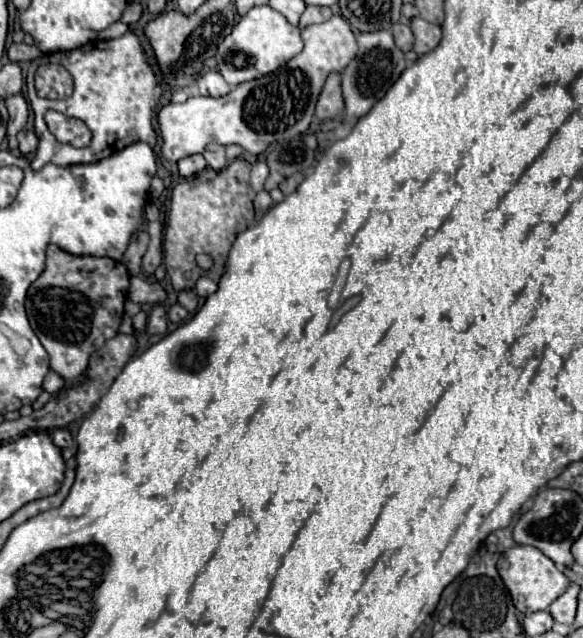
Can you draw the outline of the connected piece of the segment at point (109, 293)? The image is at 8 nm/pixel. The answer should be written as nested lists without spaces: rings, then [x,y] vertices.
[[[57,245],[47,247],[47,267],[31,283],[25,299],[27,319],[49,353],[51,369],[65,381],[83,375],[89,355],[117,335],[123,303],[127,299],[129,273],[121,261],[109,257],[71,255]]]

